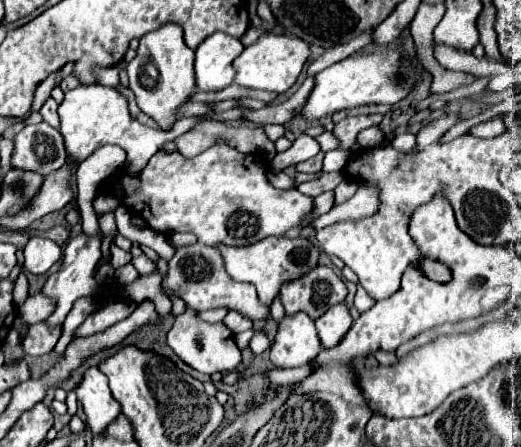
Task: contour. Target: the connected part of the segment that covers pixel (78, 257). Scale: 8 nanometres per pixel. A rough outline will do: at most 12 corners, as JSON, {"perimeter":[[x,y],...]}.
{"perimeter":[[78,233],[64,249],[60,269],[44,293],[56,297],[48,325],[62,325],[78,297],[92,297],[100,283],[102,233]]}

